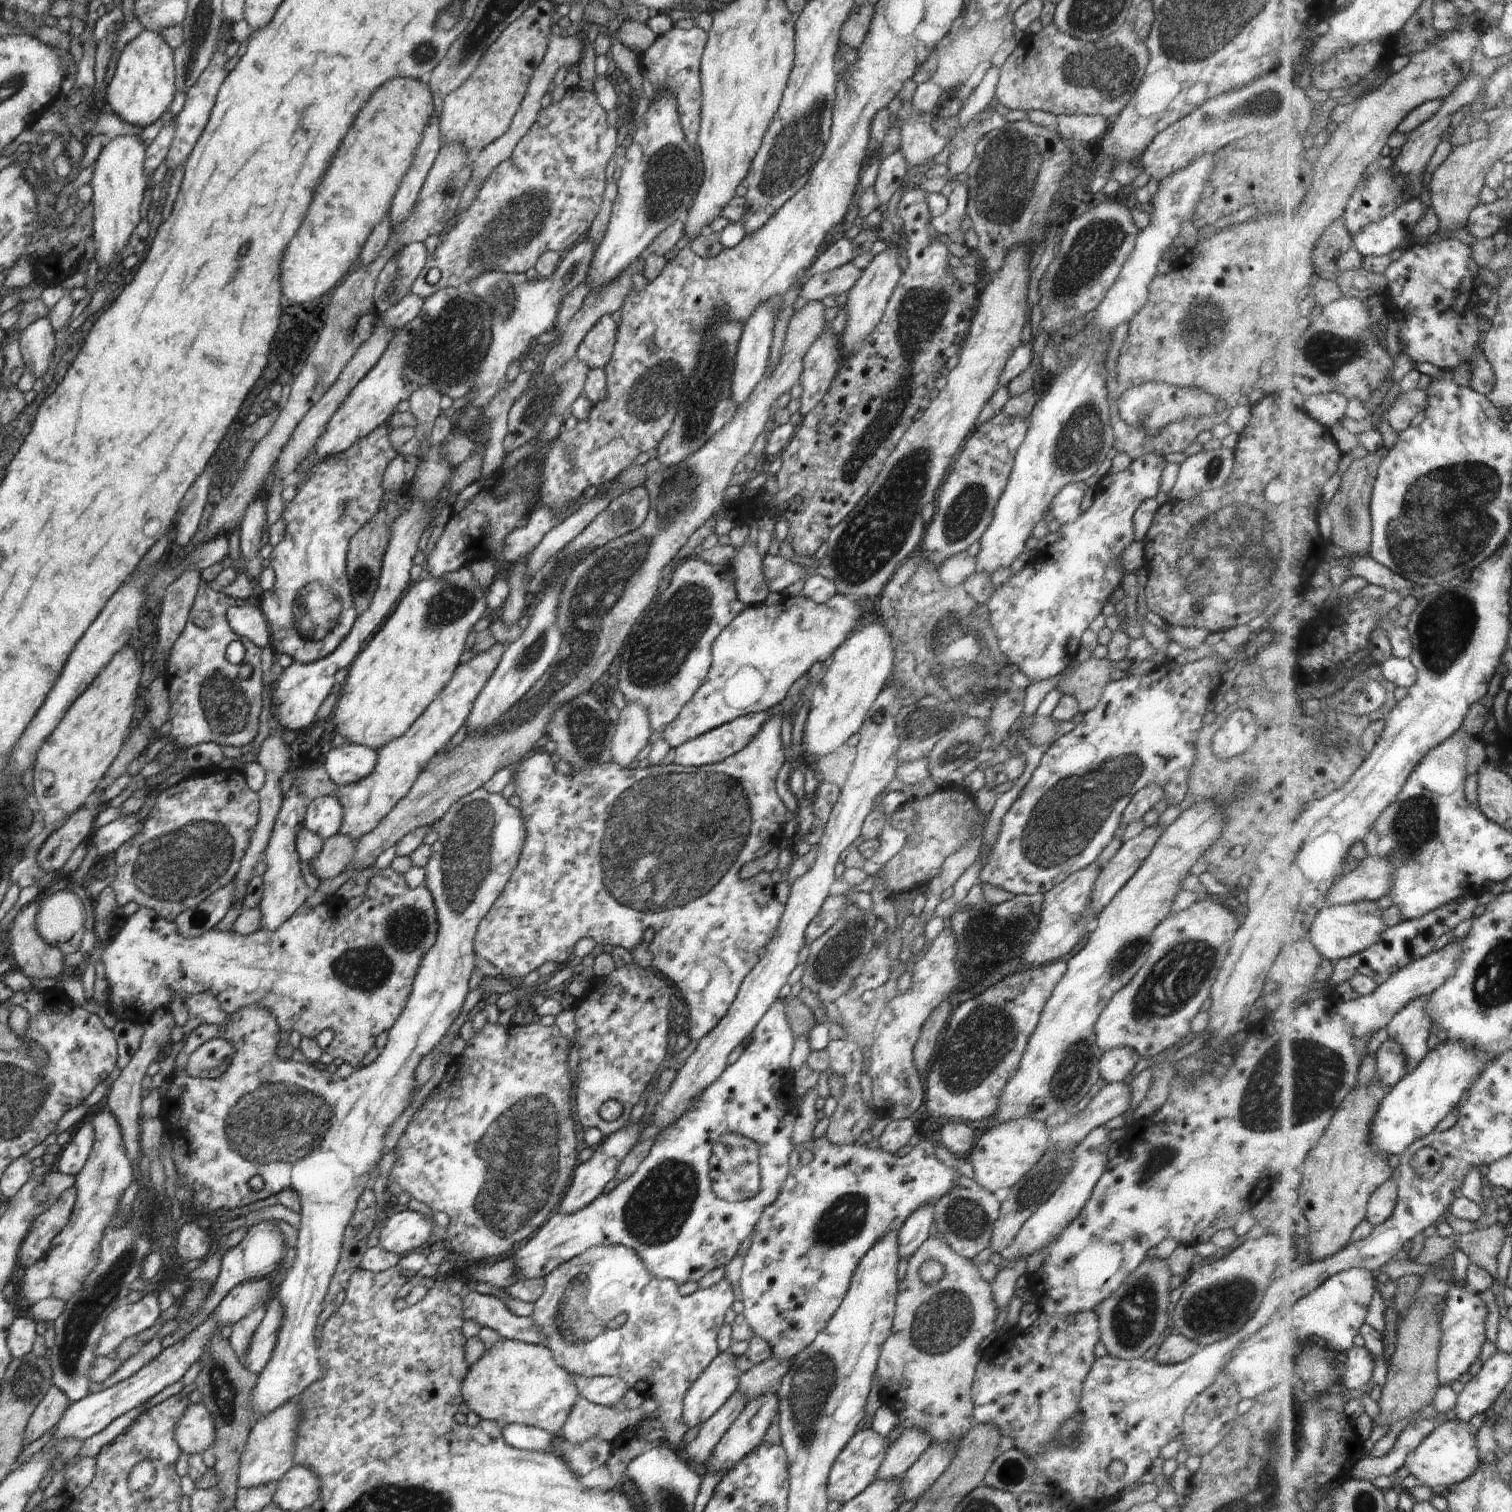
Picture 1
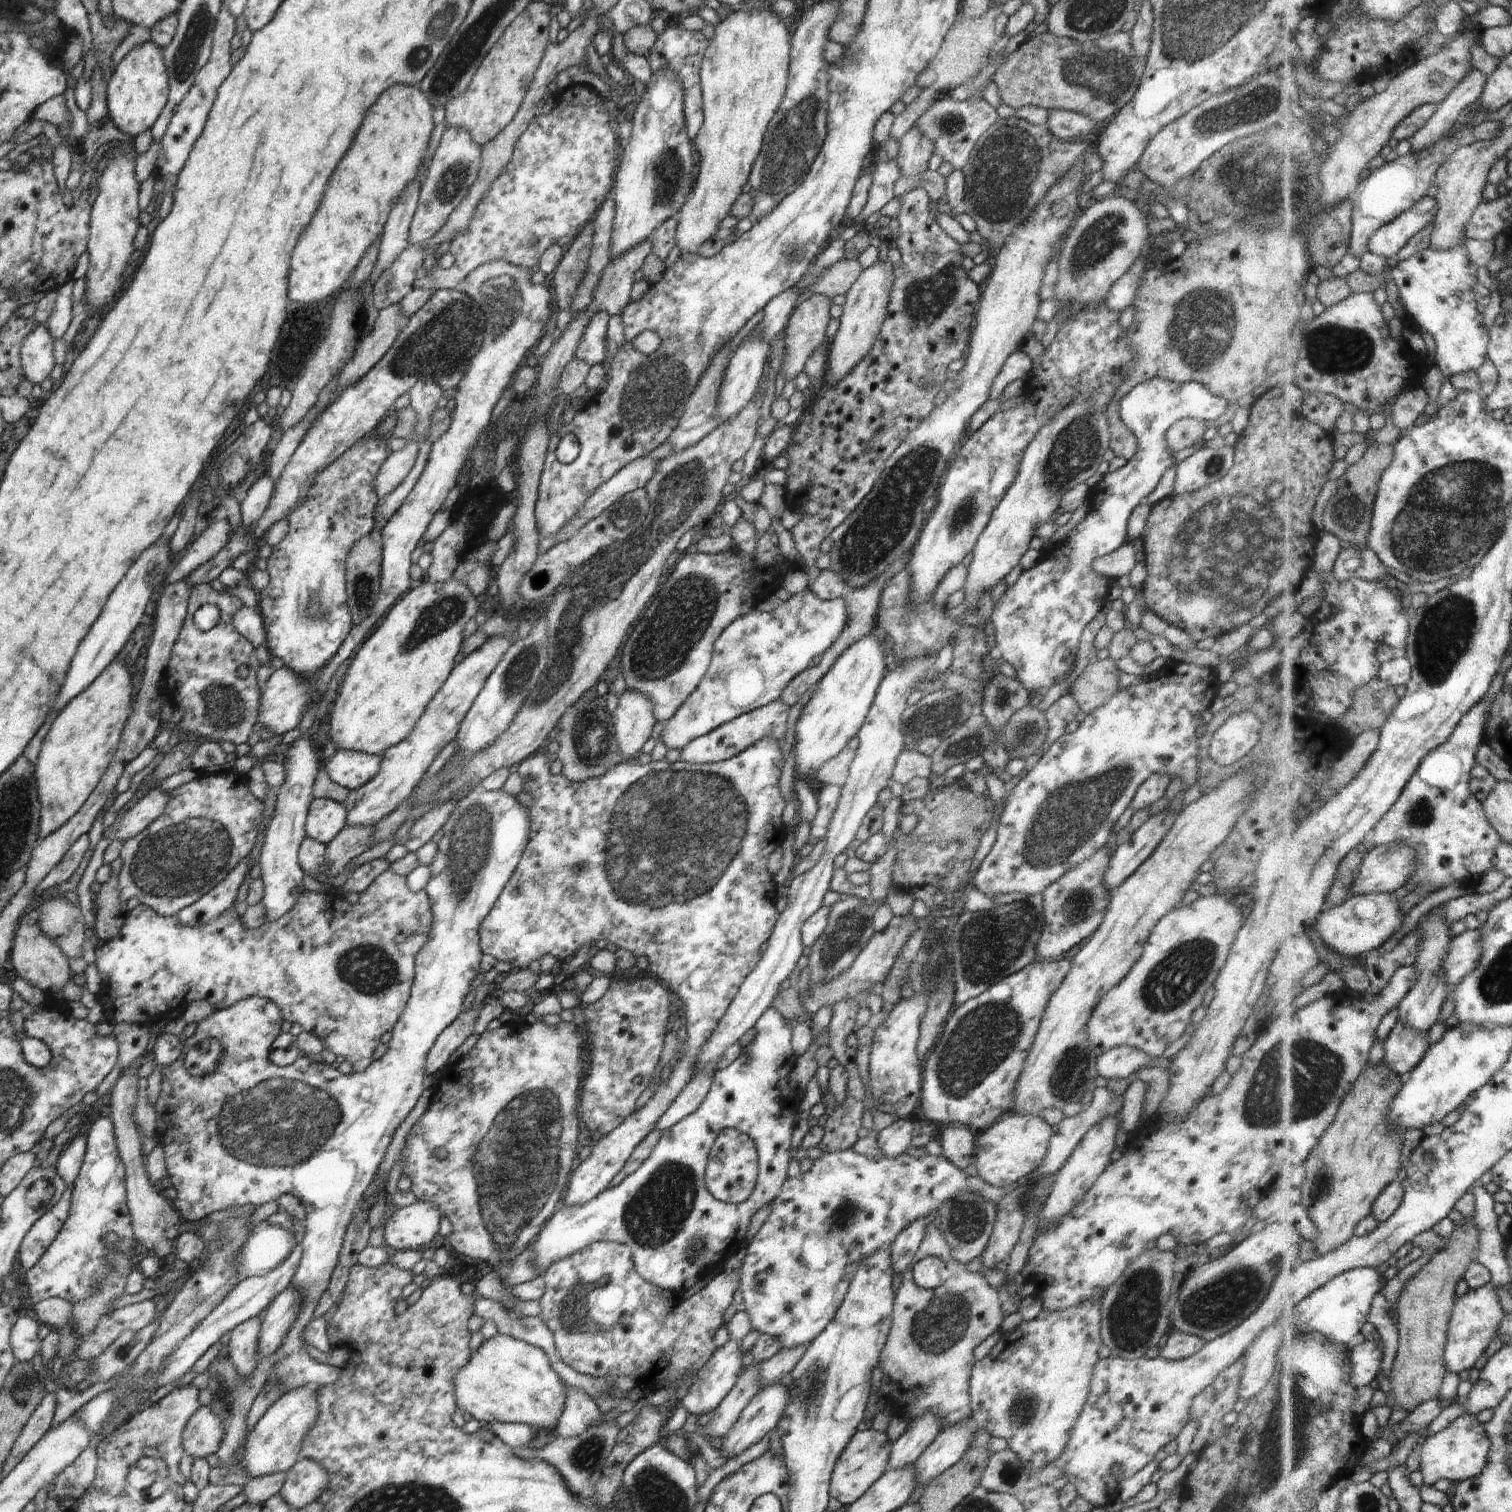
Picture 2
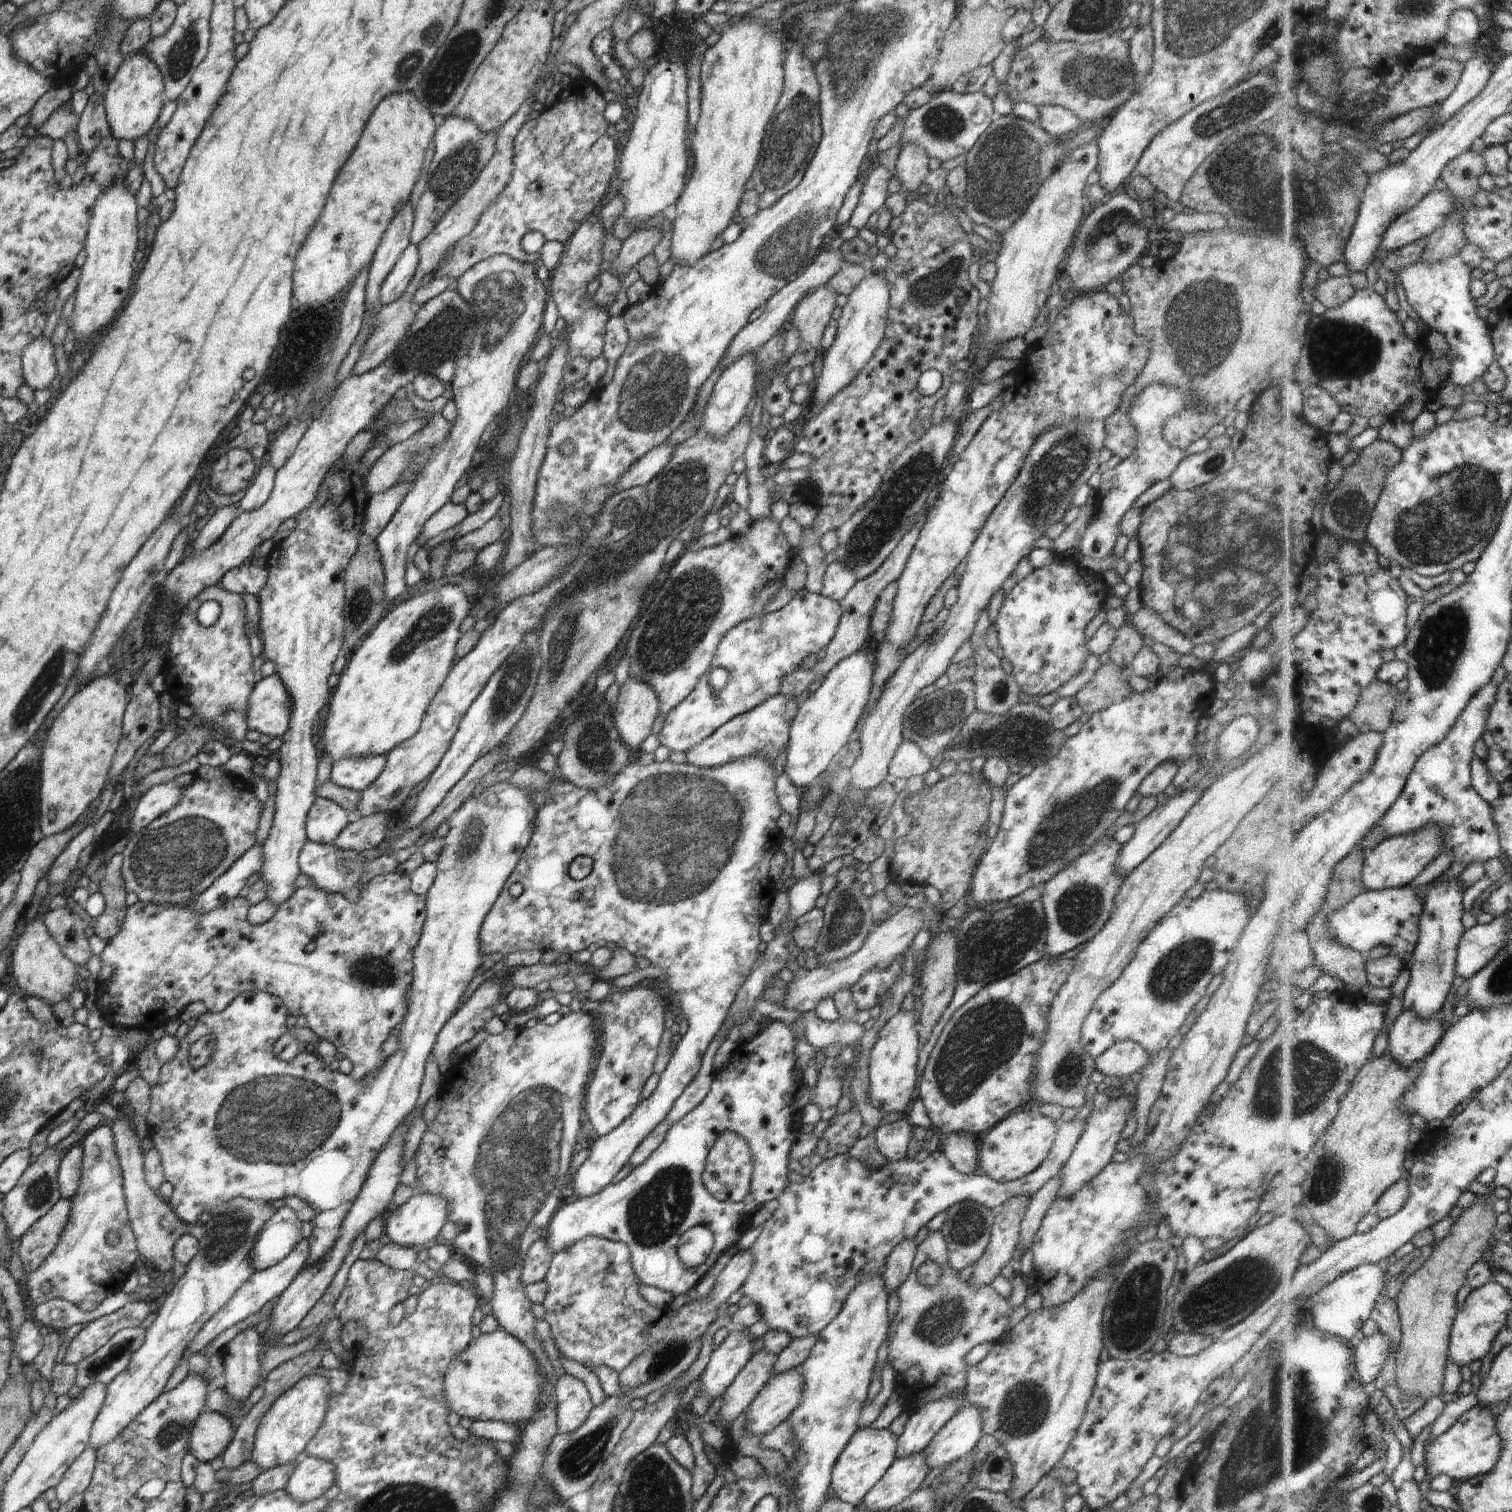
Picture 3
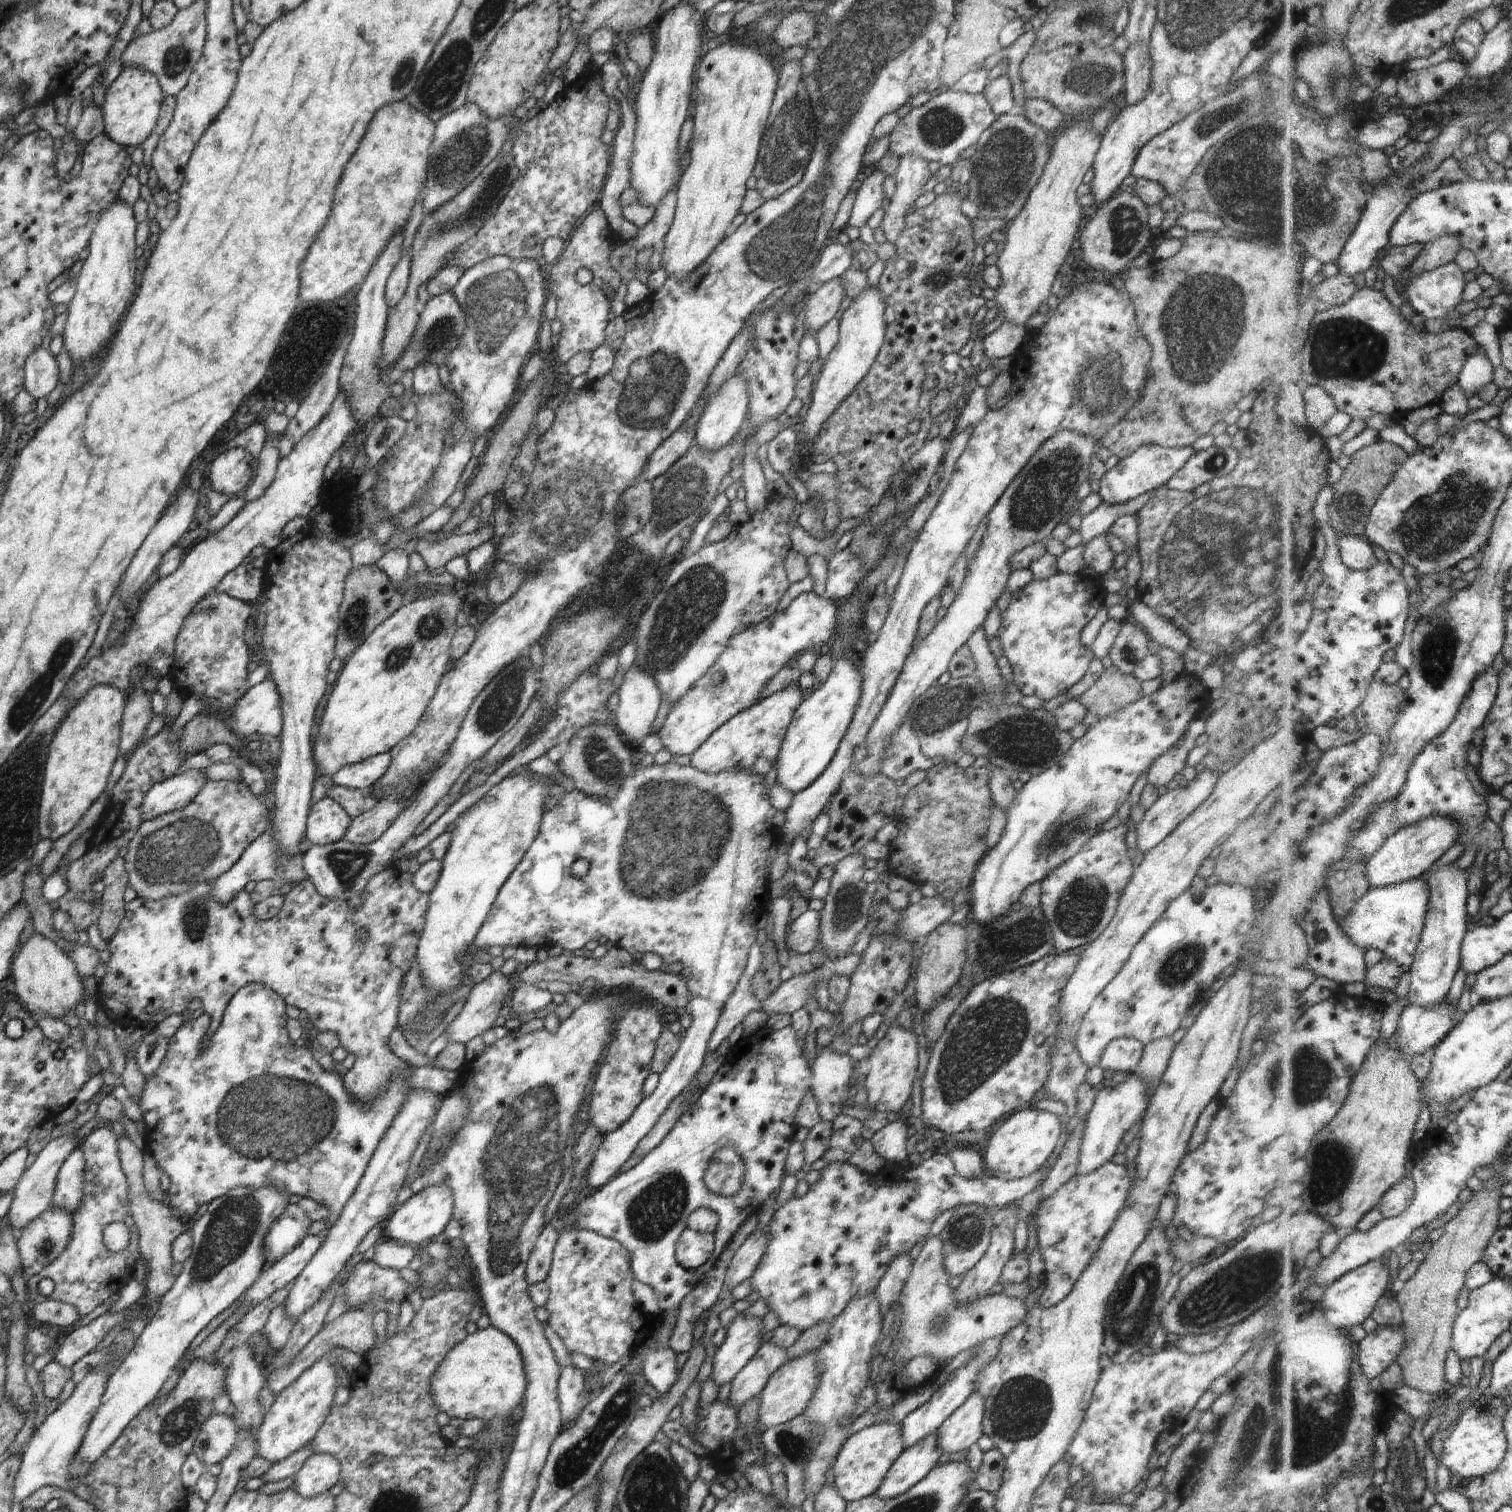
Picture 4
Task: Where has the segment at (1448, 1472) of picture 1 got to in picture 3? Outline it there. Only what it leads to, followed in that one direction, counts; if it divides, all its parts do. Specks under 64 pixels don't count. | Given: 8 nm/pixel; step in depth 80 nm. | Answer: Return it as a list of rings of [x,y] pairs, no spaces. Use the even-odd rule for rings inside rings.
[[[1478,1404],[1466,1412],[1458,1424],[1438,1439],[1432,1440],[1428,1450],[1428,1478],[1421,1486],[1423,1494],[1430,1490],[1431,1481],[1440,1474],[1456,1480],[1471,1480],[1491,1474],[1503,1458],[1503,1439],[1499,1432],[1499,1417],[1492,1412],[1494,1407]]]

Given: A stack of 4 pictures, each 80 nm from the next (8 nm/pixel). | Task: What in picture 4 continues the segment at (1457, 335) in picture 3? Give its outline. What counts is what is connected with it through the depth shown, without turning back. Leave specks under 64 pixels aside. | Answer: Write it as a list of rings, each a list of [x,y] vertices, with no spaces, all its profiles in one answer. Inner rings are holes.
[[[1453,261],[1412,278],[1406,296],[1415,311],[1426,319],[1444,320],[1451,319],[1450,312],[1464,303],[1466,288],[1466,270]],[[1476,354],[1472,358],[1468,358],[1468,362],[1464,364],[1462,374],[1460,374],[1459,382],[1466,390],[1469,398],[1477,395],[1480,390],[1488,388],[1490,384],[1494,383],[1494,376],[1496,369],[1492,366],[1487,354]]]

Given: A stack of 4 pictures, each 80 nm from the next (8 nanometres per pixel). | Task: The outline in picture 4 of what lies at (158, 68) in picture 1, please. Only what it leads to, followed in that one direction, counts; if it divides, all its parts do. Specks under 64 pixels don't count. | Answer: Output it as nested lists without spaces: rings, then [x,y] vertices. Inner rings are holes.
[[[123,68],[118,78],[110,84],[101,107],[104,116],[104,133],[122,147],[126,146],[131,150],[140,147],[158,122],[163,100],[163,91],[154,74],[142,68]]]

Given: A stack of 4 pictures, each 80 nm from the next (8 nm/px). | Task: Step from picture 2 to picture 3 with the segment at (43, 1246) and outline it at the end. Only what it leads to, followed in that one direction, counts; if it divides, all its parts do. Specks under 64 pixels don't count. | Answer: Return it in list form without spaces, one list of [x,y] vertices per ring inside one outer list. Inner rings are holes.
[[[61,1198],[20,1238],[18,1256],[24,1265],[24,1271],[28,1273],[39,1268],[48,1258],[48,1254],[54,1251],[68,1222],[70,1208],[71,1199]]]

